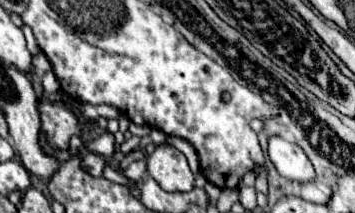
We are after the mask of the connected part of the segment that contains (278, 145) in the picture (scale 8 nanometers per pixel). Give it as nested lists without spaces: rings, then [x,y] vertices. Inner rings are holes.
[[[281,137],[269,139],[269,157],[275,163],[279,175],[283,175],[289,181],[309,183],[315,179],[315,169],[301,147],[295,143],[289,143]]]

